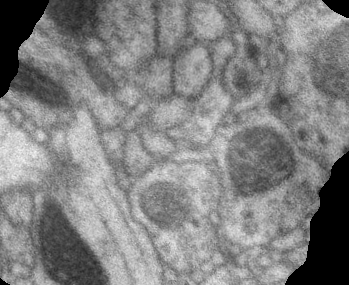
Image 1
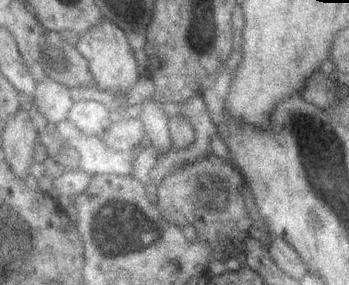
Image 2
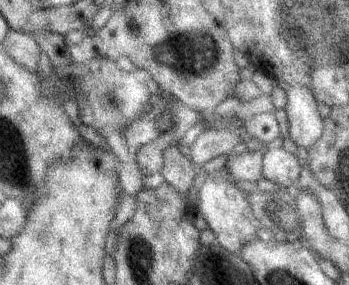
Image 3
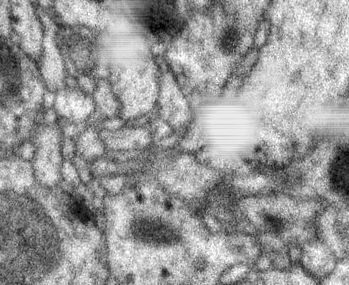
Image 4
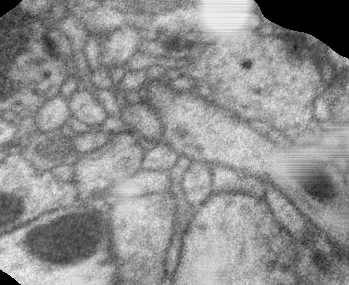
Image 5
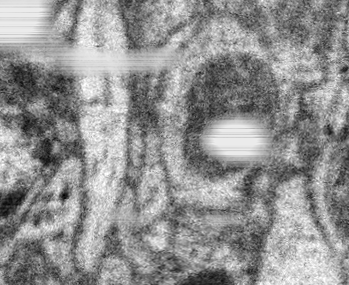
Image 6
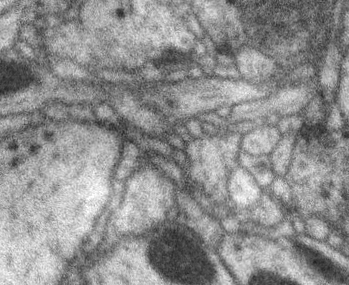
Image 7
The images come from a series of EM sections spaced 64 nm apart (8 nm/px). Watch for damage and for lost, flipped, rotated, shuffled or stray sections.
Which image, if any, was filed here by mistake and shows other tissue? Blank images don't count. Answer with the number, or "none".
6

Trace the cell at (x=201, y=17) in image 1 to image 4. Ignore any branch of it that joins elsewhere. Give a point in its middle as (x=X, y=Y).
(x=77, y=105)

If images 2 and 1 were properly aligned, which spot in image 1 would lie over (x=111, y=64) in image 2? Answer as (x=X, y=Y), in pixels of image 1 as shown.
(x=136, y=45)

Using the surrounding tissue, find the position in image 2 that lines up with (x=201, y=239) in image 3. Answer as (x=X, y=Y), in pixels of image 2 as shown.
(x=141, y=45)

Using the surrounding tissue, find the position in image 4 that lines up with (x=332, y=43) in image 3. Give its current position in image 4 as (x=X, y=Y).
(x=3, y=215)

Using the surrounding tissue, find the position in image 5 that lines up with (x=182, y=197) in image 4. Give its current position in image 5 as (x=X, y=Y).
(x=230, y=121)

